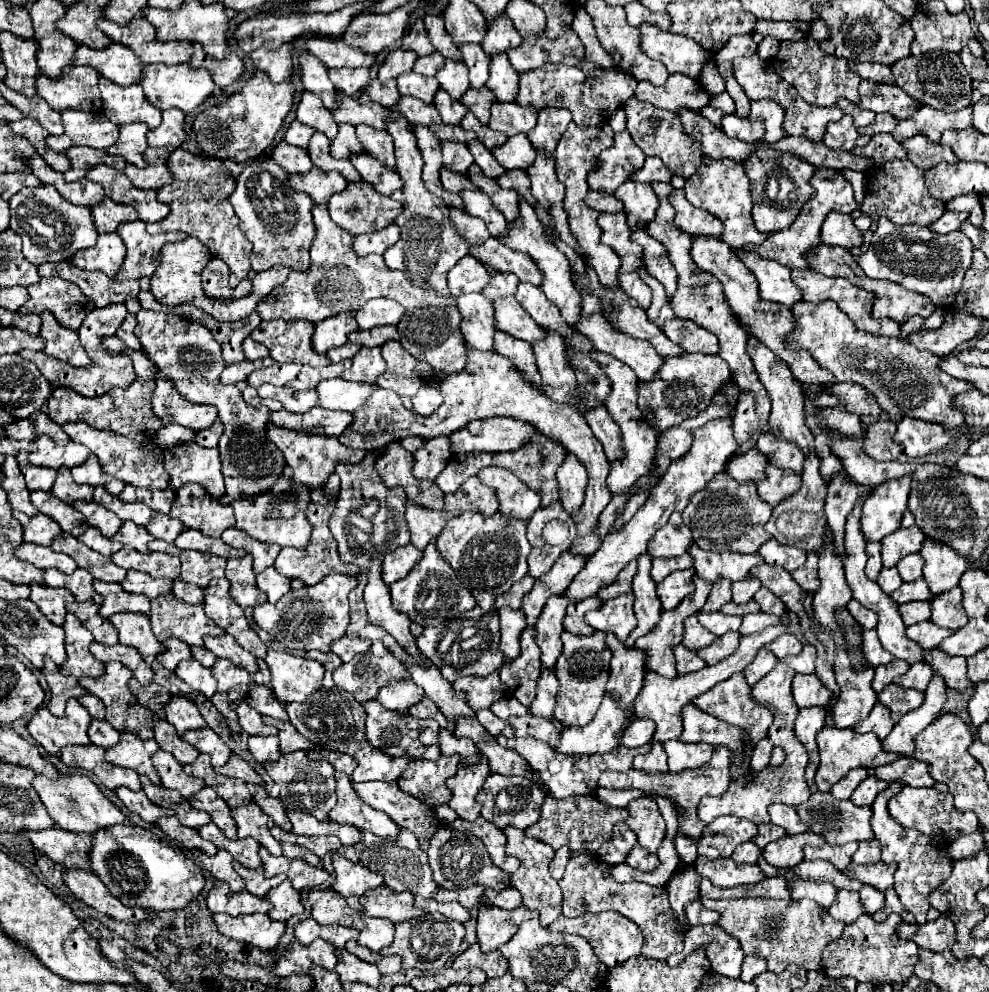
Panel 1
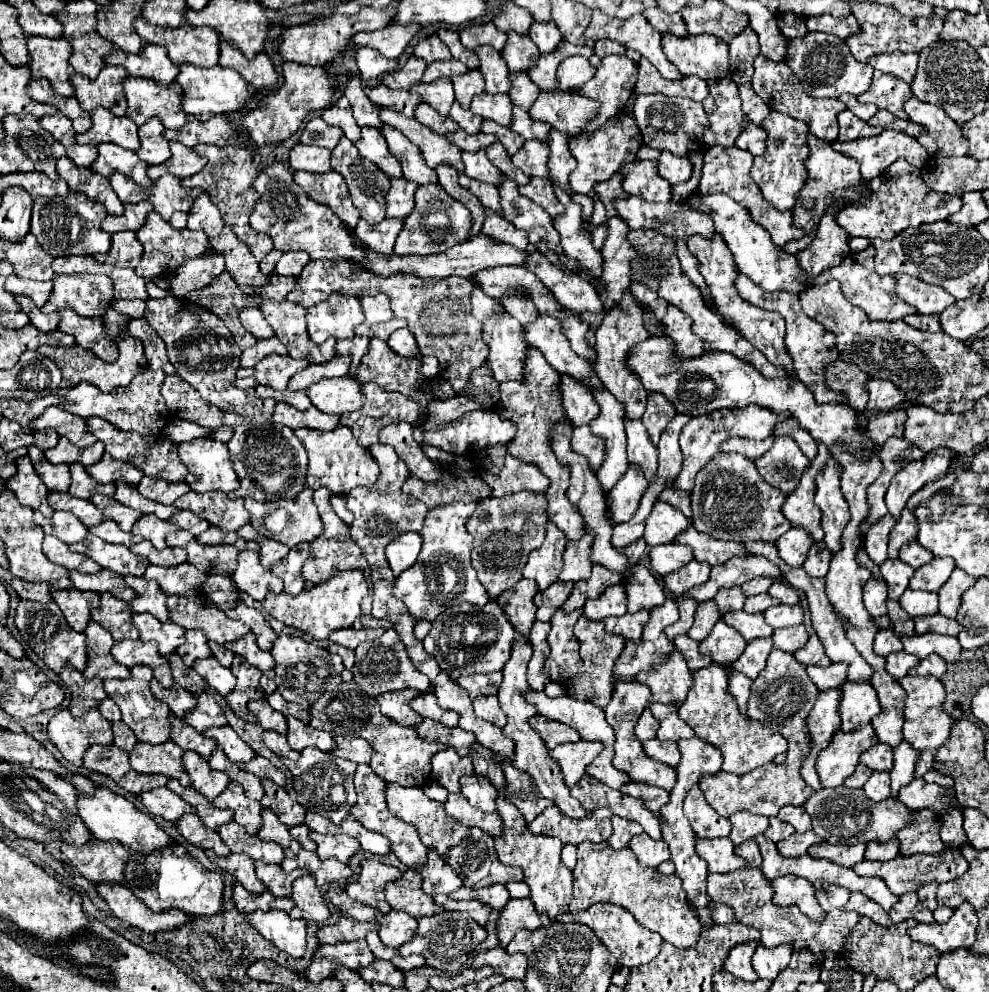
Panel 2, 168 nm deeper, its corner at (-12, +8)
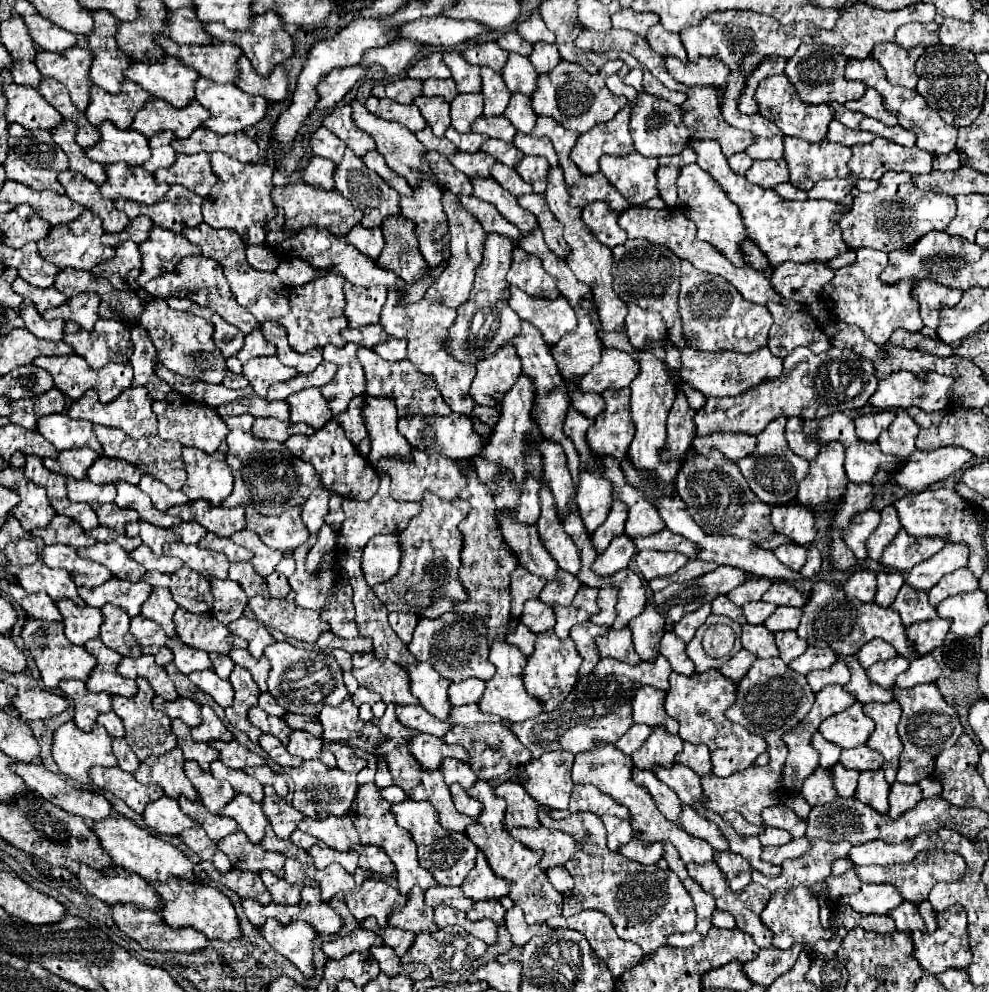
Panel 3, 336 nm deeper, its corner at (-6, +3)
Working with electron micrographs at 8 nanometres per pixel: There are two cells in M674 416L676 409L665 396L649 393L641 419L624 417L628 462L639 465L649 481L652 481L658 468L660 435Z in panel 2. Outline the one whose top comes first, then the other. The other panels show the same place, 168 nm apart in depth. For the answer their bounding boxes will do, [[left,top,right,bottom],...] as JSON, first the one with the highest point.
[[641,393,676,445],[624,417,658,481]]

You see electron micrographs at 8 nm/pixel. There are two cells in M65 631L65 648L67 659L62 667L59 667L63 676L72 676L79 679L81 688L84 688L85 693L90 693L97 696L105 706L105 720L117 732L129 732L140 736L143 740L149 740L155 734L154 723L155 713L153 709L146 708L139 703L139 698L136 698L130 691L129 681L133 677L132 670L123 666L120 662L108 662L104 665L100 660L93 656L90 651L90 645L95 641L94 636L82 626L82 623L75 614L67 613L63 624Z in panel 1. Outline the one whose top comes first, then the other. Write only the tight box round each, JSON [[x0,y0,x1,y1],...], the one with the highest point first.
[[59,613,105,679],[79,662,155,740]]

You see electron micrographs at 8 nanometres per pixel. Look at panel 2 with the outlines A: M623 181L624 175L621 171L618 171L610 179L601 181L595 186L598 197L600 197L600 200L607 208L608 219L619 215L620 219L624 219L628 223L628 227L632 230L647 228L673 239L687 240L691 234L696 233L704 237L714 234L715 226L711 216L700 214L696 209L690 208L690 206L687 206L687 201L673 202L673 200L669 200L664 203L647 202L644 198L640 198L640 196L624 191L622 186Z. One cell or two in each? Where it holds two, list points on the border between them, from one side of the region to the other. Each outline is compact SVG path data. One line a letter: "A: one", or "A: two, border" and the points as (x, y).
A: two, border (628, 194), (618, 196), (612, 202), (612, 208), (617, 214)

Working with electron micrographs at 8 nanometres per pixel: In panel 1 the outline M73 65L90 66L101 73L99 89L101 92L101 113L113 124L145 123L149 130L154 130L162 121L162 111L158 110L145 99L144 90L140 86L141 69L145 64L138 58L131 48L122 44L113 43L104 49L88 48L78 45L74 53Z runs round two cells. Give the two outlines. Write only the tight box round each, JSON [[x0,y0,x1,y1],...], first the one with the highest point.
[[73,43,145,86],[99,78,162,130]]

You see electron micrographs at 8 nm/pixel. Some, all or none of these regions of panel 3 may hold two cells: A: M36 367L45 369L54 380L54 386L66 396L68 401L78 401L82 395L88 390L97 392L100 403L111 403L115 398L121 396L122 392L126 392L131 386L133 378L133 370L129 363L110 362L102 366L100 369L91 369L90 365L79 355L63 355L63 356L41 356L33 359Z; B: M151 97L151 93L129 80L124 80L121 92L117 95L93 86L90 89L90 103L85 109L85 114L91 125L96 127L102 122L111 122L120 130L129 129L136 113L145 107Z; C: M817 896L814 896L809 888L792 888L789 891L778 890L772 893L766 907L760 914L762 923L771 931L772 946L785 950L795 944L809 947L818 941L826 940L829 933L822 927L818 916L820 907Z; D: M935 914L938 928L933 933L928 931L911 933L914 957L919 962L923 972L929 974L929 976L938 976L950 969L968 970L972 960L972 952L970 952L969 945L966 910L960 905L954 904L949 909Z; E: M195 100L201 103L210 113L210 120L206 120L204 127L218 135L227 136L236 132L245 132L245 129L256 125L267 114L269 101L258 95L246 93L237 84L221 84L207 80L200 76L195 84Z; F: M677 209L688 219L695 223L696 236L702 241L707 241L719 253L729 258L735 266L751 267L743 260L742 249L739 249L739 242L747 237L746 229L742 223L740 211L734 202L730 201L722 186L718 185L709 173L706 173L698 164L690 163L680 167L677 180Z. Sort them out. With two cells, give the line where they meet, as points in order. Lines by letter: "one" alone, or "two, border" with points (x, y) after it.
A: one
B: one
C: one
D: one
E: one
F: one

